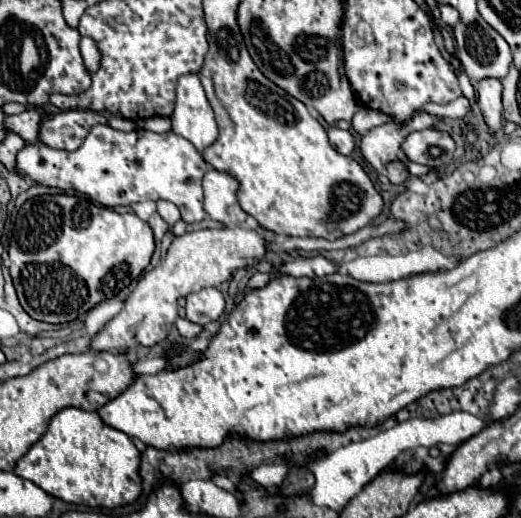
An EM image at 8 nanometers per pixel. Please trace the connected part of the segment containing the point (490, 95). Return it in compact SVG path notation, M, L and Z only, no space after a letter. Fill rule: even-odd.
M482 79L478 83L478 105L484 113L490 131L502 127L502 83L498 79Z

